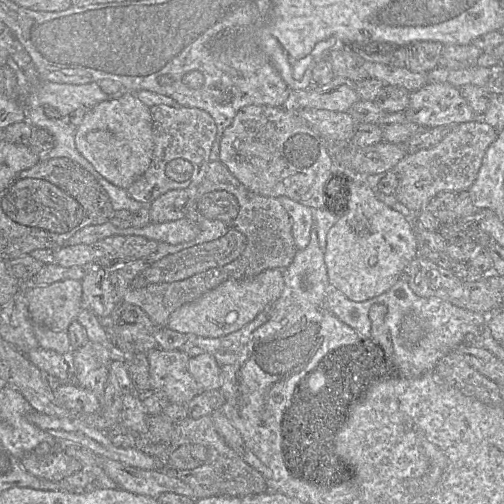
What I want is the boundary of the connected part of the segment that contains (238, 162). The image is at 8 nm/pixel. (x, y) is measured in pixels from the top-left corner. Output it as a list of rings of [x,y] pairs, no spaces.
[[[249,105],[241,108],[233,118],[230,126],[224,131],[220,142],[219,161],[250,192],[275,197],[286,196],[312,209],[329,207],[339,211],[343,206],[340,190],[338,195],[331,195],[330,183],[339,184],[346,180],[330,178],[333,171],[333,160],[325,142],[297,115],[285,107]]]

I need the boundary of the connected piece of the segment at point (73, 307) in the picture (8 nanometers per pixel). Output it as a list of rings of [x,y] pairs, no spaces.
[[[75,279],[47,285],[27,284],[24,294],[32,322],[53,330],[67,331],[82,308],[82,284]]]

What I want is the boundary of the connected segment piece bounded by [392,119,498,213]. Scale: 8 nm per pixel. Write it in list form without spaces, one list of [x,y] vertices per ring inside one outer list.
[[[482,120],[456,125],[438,144],[407,154],[392,169],[398,179],[395,196],[410,211],[419,213],[437,194],[450,191],[467,191],[474,183],[483,157],[498,133]]]

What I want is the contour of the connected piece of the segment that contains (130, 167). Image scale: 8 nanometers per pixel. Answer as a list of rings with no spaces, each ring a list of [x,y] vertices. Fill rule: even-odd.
[[[126,91],[119,98],[100,102],[86,111],[76,127],[75,147],[103,178],[127,189],[147,170],[153,158],[150,108],[132,91]]]

